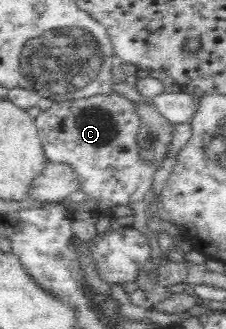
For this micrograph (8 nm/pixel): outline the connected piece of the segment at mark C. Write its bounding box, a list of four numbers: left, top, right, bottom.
[34,91,157,210]

